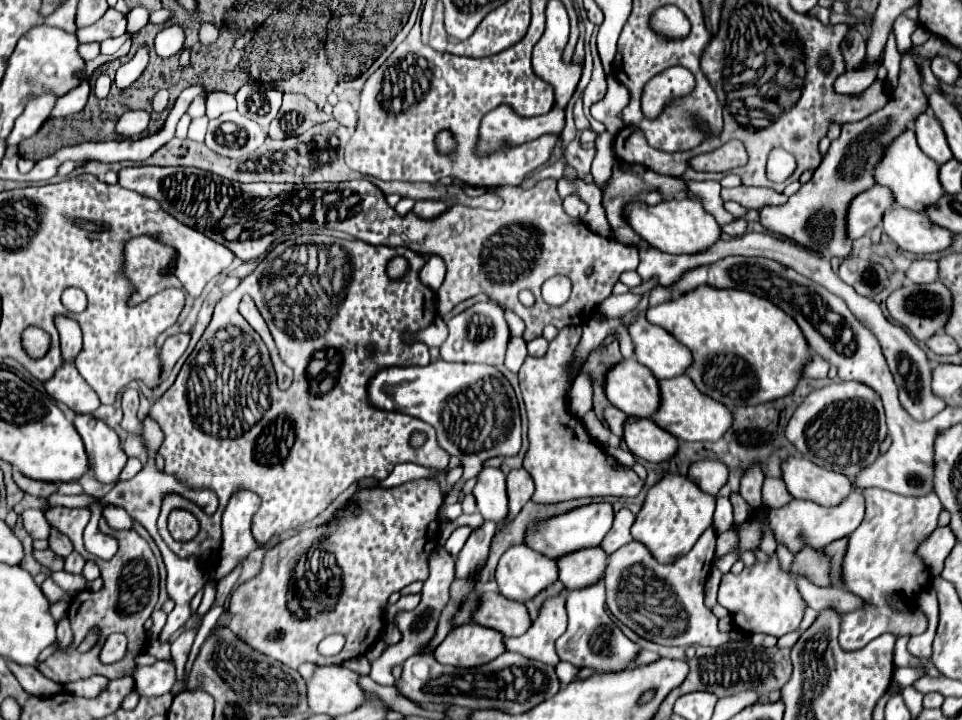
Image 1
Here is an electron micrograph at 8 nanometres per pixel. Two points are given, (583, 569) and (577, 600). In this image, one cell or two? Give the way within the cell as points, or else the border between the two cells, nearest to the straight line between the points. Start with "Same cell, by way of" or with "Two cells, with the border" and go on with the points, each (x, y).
Two cells, with the border (569, 592), (575, 591), (576, 589), (588, 587), (588, 585), (593, 585), (594, 583), (596, 583), (597, 580), (603, 578)

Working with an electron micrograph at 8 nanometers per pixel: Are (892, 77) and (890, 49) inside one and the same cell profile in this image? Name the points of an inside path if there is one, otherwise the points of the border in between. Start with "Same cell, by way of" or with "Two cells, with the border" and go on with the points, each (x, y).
Same cell, by way of (892, 63)

